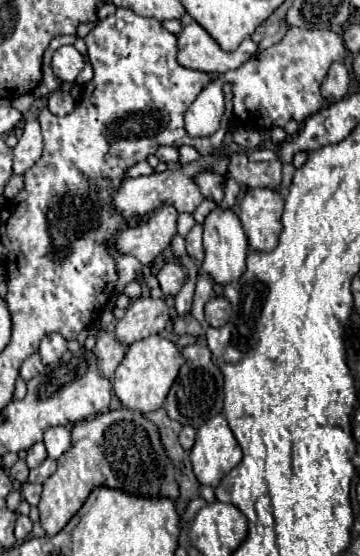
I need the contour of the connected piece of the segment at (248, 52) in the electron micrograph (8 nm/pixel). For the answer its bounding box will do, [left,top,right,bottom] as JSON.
[179,22,257,74]

